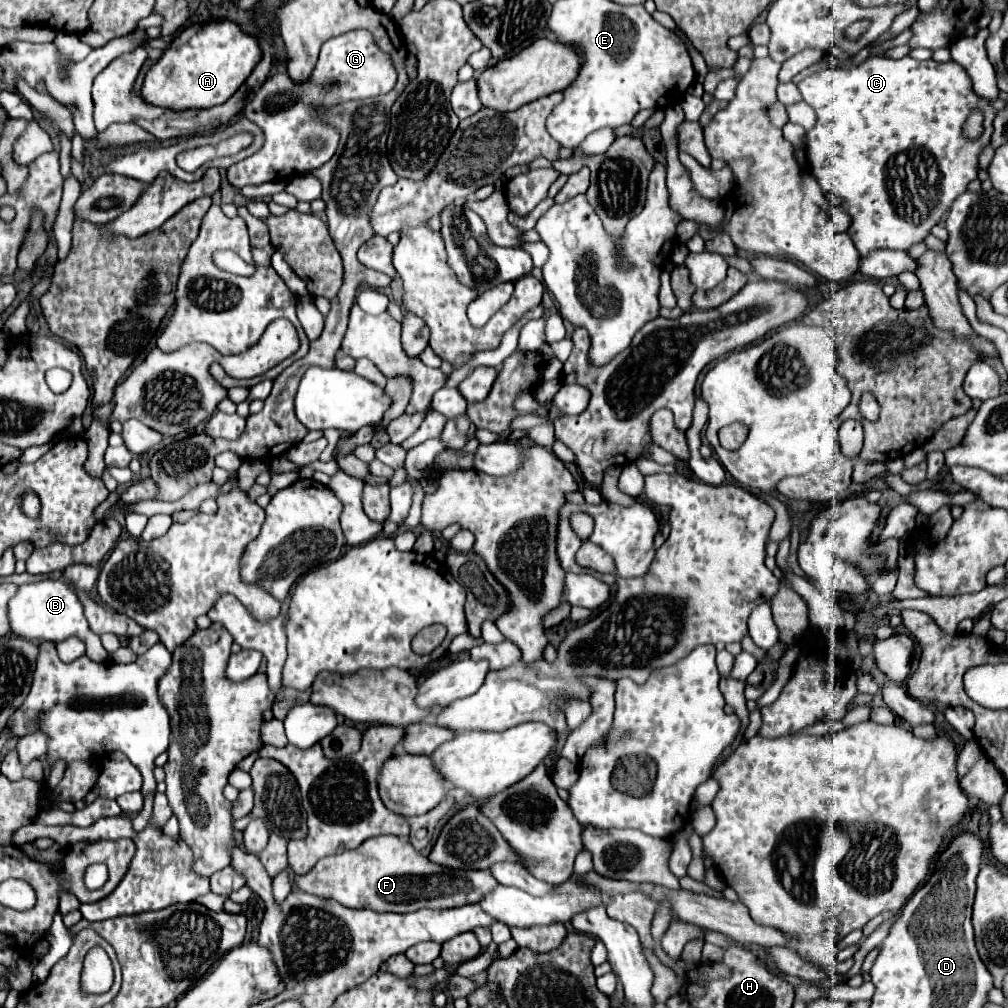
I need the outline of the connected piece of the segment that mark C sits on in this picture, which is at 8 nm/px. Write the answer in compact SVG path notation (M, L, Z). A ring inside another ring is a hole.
M873 56L851 70L813 72L797 88L817 114L815 126L807 132L807 164L823 192L843 200L841 208L851 216L849 234L861 256L877 248L907 250L911 244L921 242L939 218L949 212L951 202L977 178L977 156L991 140L995 110L973 92L971 80L959 64L919 62L911 56L901 60ZM973 110L981 110L985 116L983 134L977 140L963 136L963 124Z

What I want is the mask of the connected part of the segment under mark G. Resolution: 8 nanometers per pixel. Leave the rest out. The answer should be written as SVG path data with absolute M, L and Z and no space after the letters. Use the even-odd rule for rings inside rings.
M355 30L331 38L323 44L319 60L309 76L309 82L297 84L289 78L287 72L277 72L265 80L257 96L243 108L243 114L253 120L265 132L265 144L259 152L245 158L243 162L233 164L227 170L227 178L235 188L263 182L287 182L293 176L315 170L323 166L337 150L339 134L337 128L315 120L319 110L331 110L349 100L365 100L389 92L395 86L397 72L391 64L391 58L377 50L369 32ZM319 136L325 140L323 150L307 150L303 146L305 138Z

